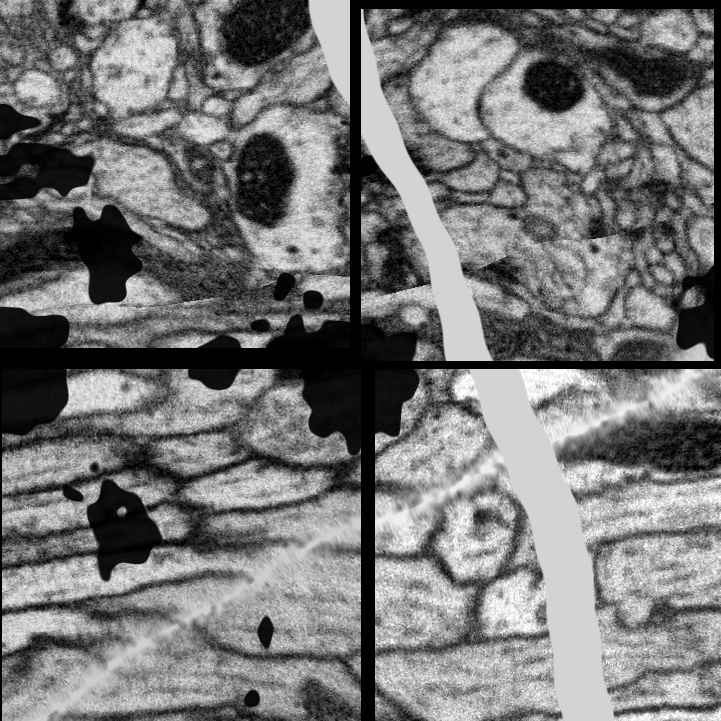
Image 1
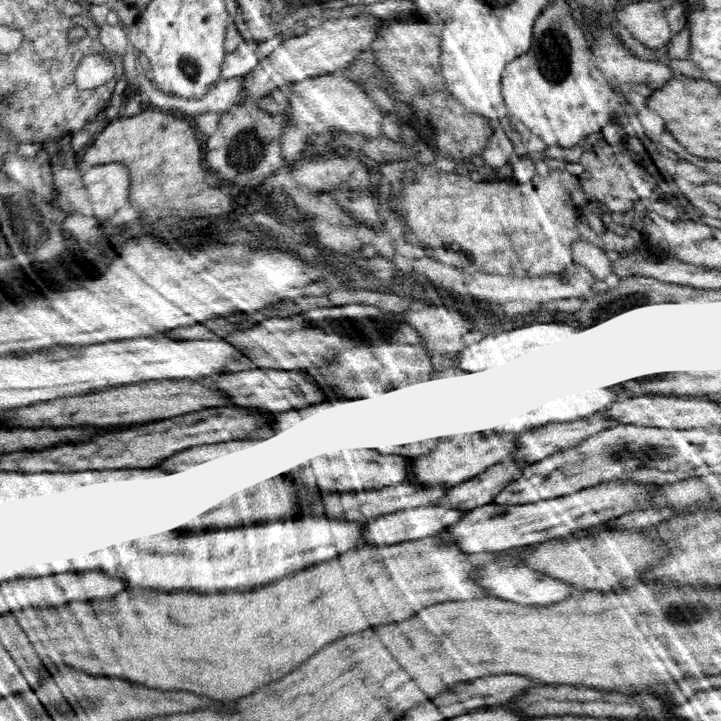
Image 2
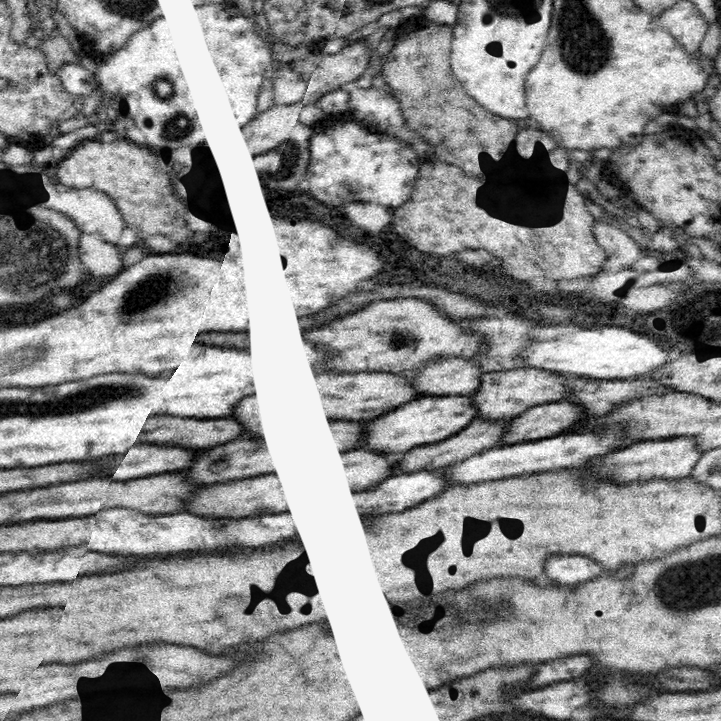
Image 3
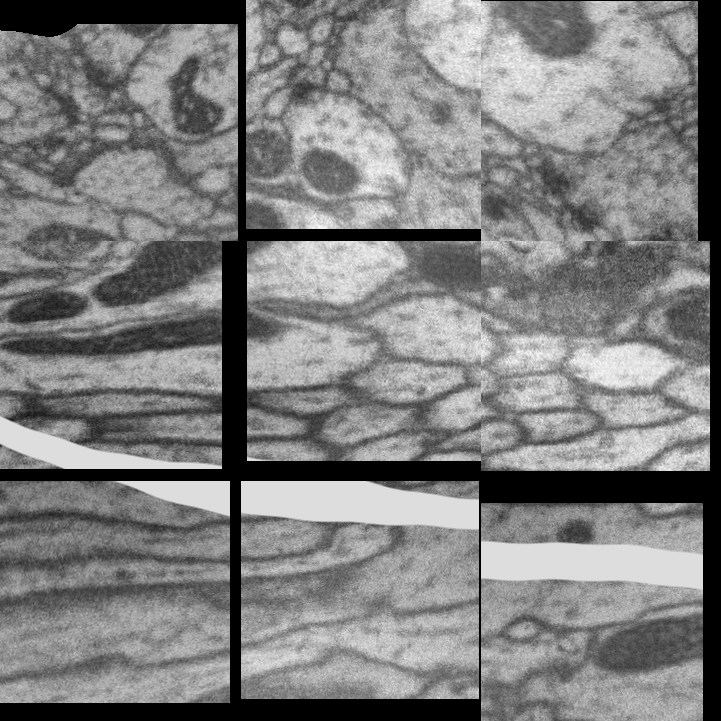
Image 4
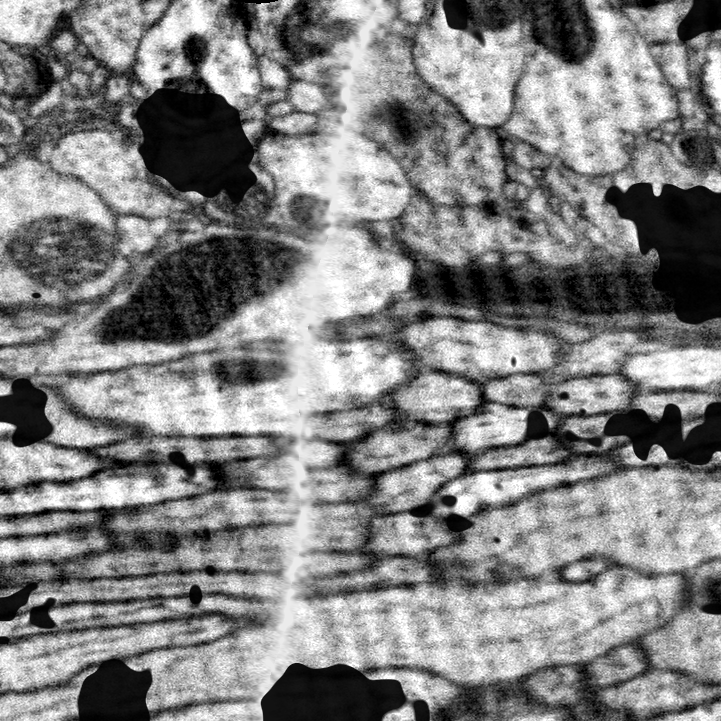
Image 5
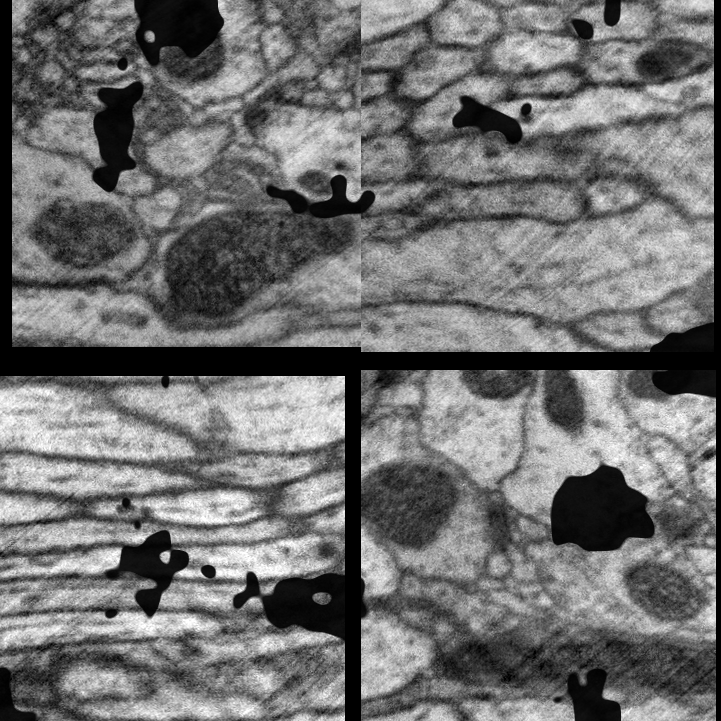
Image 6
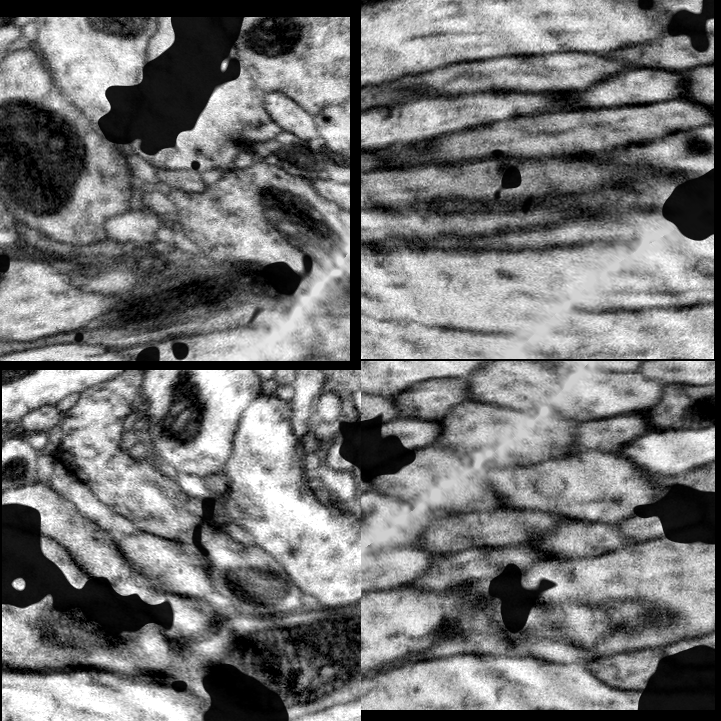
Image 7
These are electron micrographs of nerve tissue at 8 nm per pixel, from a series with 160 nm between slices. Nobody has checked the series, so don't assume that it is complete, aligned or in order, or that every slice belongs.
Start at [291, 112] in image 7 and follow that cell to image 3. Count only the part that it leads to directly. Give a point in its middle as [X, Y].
[683, 21]

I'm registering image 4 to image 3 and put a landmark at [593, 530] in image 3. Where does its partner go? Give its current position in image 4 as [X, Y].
[537, 593]

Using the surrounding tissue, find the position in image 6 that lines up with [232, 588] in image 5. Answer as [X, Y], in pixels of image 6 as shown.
[225, 610]

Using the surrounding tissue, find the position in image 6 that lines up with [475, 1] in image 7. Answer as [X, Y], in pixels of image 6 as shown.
[123, 404]

